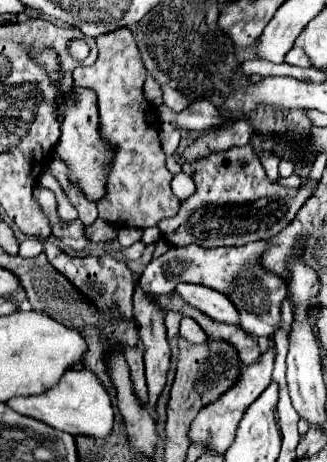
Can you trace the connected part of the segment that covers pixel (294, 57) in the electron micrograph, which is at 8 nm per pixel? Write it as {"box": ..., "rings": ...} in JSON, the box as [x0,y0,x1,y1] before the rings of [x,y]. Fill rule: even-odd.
{"box":[285,48,311,68],"rings":[[[291,48],[291,52],[285,56],[285,62],[287,64],[291,64],[291,66],[303,66],[303,68],[307,68],[307,66],[311,66],[309,64],[309,58],[305,56],[305,52],[301,50],[301,48]]]}

